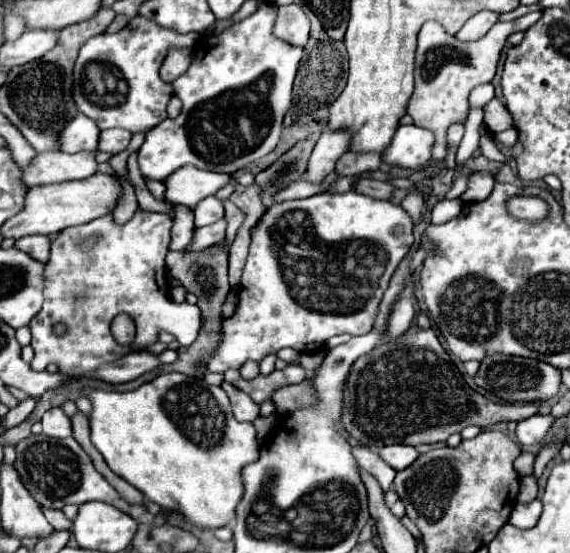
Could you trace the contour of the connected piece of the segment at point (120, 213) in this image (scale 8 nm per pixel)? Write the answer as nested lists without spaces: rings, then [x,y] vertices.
[[[125,183],[125,193],[123,199],[119,201],[119,205],[113,211],[113,219],[117,219],[117,223],[125,223],[133,217],[133,213],[139,209],[139,203],[135,199],[135,191],[129,183]]]

